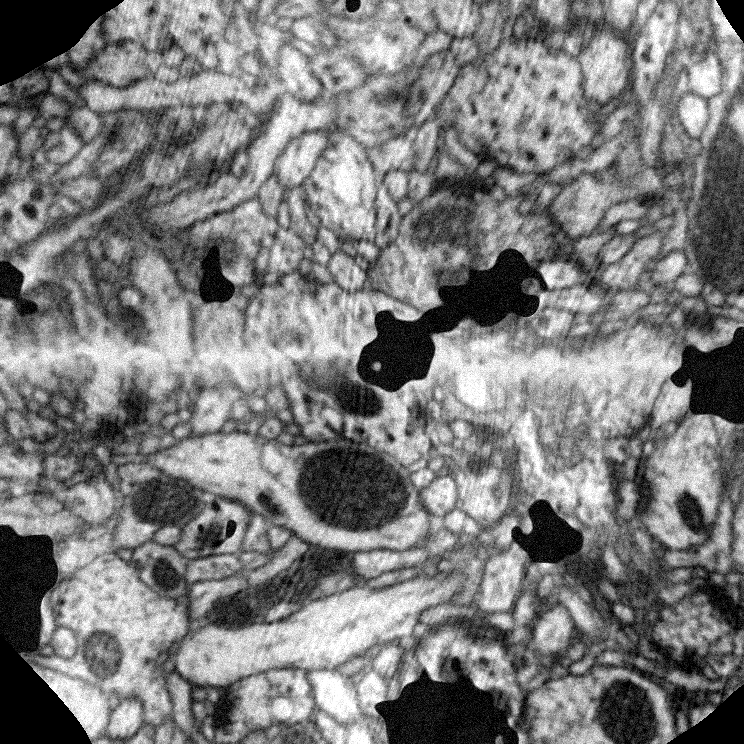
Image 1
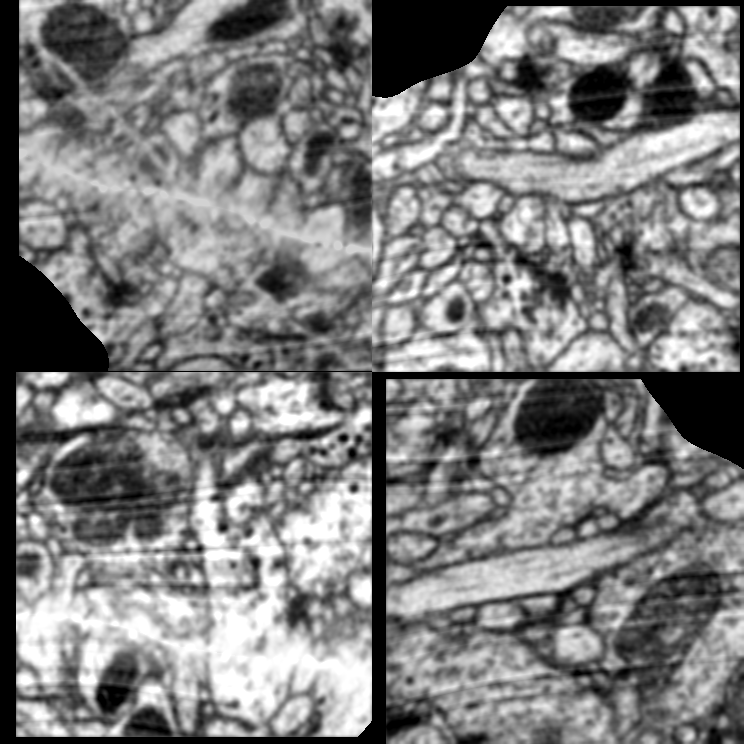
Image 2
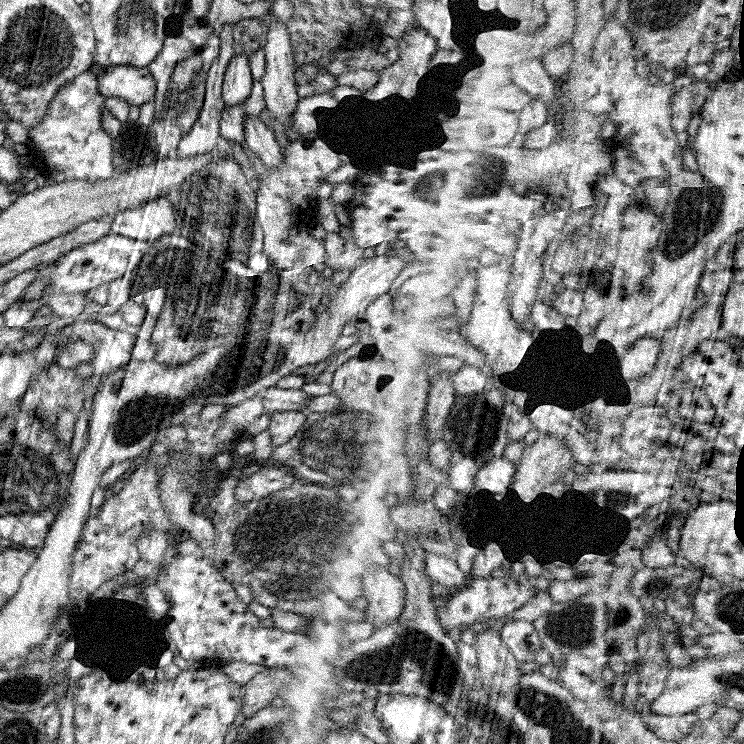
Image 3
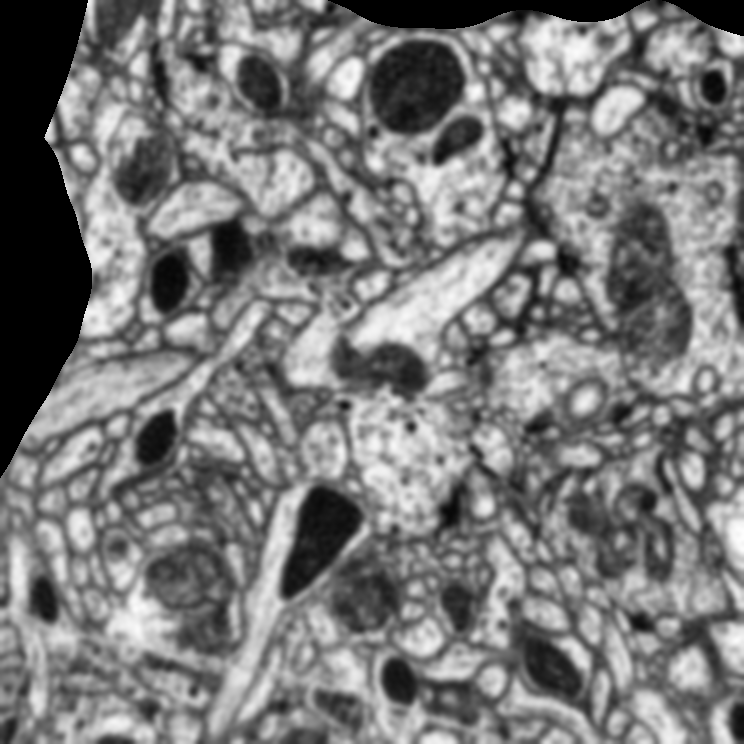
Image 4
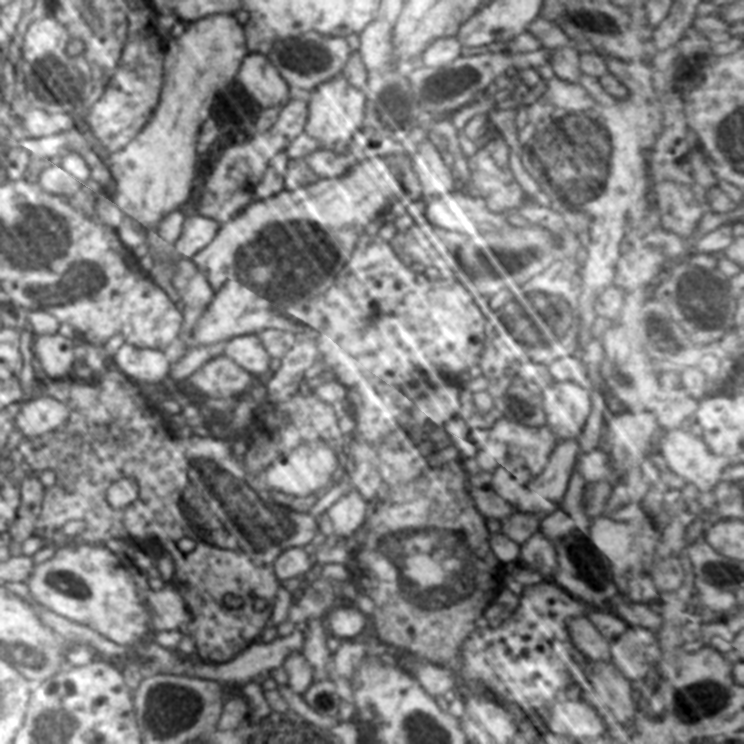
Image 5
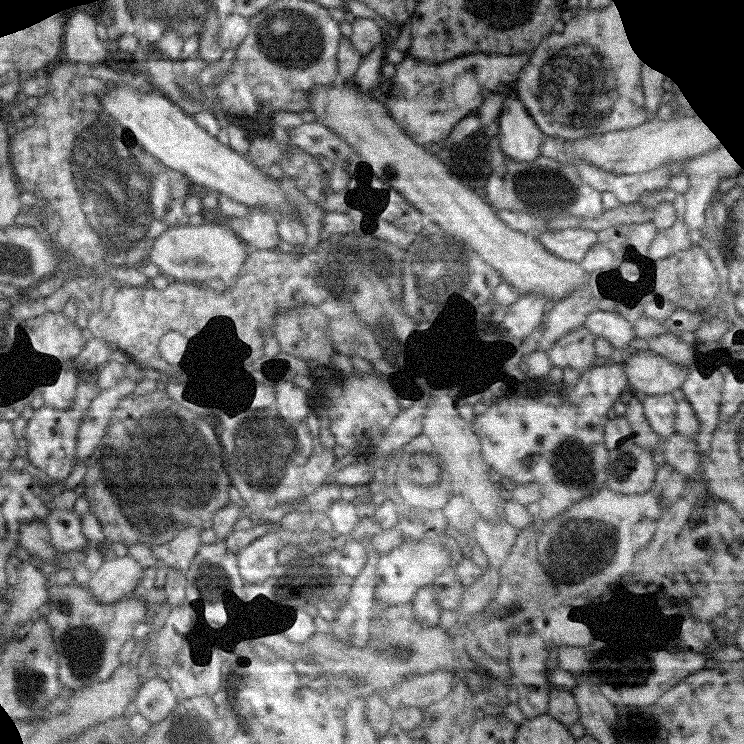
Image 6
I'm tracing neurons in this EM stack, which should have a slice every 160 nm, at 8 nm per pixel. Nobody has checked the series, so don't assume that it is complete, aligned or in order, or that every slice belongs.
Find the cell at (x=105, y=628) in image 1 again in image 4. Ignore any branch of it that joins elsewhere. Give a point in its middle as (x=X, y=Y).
(x=138, y=161)

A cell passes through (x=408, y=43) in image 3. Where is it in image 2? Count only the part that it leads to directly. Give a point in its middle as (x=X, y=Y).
(x=458, y=221)

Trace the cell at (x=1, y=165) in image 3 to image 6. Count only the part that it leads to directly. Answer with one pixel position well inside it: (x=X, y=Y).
(x=368, y=76)

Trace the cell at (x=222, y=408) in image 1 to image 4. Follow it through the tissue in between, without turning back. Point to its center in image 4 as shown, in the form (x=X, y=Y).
(x=223, y=443)

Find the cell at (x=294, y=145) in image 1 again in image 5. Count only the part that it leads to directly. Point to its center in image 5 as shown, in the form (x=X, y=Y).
(x=566, y=405)

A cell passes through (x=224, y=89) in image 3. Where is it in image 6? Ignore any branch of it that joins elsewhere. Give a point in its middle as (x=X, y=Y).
(x=571, y=243)

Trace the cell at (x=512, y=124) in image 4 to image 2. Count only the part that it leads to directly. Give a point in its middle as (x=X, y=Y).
(x=618, y=453)

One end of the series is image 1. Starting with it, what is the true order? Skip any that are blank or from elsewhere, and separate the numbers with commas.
1, 5, 4, 2, 6, 3

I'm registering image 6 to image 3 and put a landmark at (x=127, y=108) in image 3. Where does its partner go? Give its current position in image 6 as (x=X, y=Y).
(x=490, y=122)

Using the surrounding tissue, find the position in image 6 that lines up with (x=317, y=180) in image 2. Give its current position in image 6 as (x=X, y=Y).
(x=324, y=603)

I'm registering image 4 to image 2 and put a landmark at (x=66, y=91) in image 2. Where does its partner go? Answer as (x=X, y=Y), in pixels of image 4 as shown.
(x=212, y=676)

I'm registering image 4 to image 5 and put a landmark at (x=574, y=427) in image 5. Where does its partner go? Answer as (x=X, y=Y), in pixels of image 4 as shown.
(x=459, y=662)

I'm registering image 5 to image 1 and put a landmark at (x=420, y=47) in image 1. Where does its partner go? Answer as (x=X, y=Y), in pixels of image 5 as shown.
(x=638, y=604)

